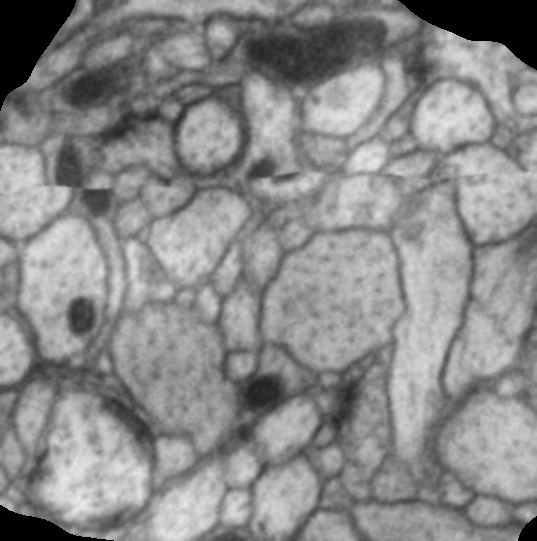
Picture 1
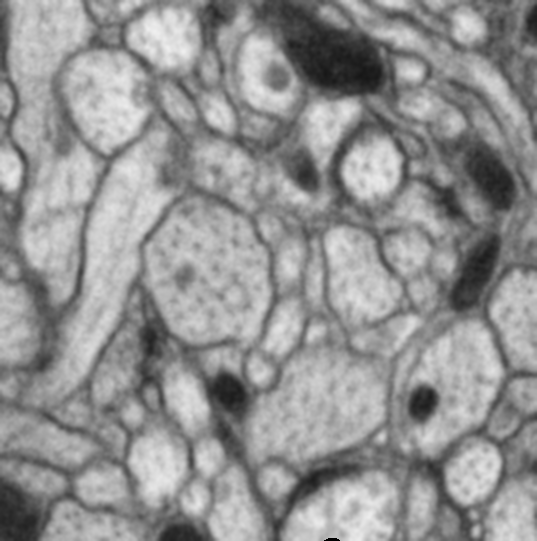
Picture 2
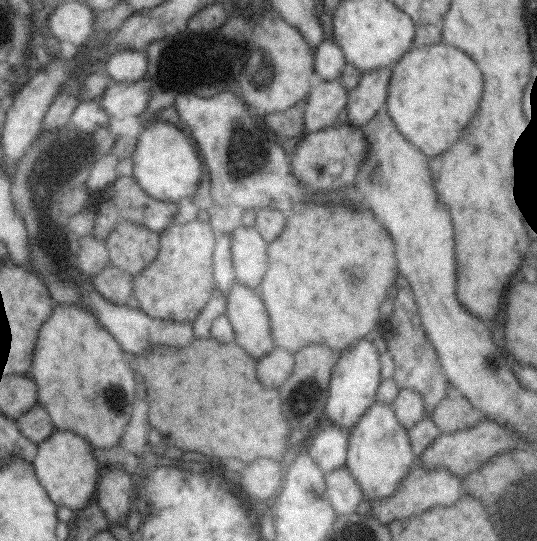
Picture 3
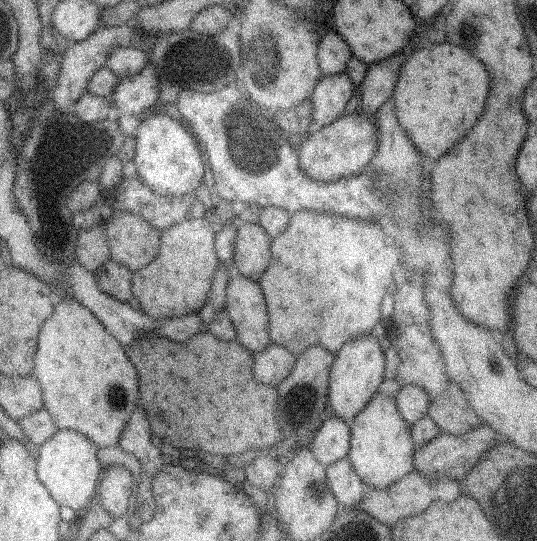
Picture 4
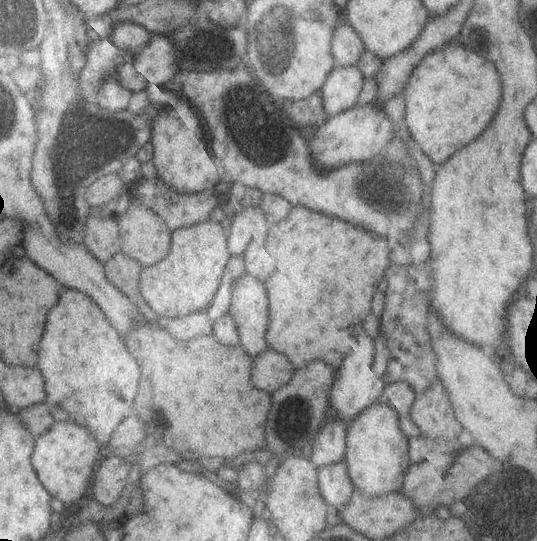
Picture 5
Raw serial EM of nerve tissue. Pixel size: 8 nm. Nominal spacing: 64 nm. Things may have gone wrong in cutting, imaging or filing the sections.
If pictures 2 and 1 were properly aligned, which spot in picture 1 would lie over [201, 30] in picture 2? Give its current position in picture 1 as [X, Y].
[427, 91]

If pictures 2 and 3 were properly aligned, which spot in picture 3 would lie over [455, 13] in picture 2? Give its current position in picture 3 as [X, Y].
[81, 13]

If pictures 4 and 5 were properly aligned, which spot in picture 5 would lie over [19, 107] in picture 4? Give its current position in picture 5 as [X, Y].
[40, 97]

